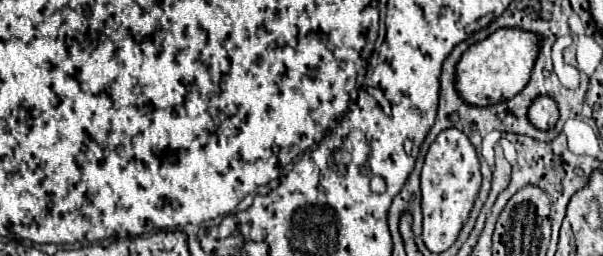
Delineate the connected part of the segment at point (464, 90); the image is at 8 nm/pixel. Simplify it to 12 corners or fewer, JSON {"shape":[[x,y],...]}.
{"shape":[[500,28],[456,66],[470,106],[516,96],[540,38]]}

